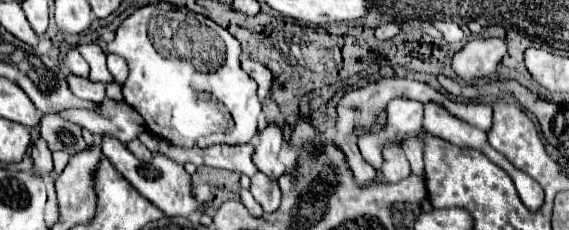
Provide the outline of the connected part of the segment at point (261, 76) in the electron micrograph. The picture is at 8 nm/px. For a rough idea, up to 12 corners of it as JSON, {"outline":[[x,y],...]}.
{"outline":[[242,57],[240,65],[258,83],[264,99],[272,87],[272,73],[262,63]]}

